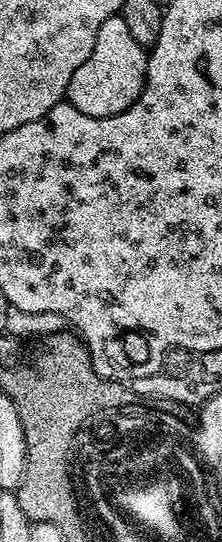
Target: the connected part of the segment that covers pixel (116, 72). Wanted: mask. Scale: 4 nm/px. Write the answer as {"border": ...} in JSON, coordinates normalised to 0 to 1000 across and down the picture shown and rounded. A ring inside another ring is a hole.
{"border":[[[550,30],[468,35],[468,42],[450,42],[450,57],[432,57],[432,87],[414,87],[414,101],[342,124],[342,138],[324,138],[297,162],[293,185],[342,197],[342,205],[378,205],[378,212],[541,212],[541,205],[595,197],[640,173],[658,157],[662,103],[649,85],[595,72]]]}

